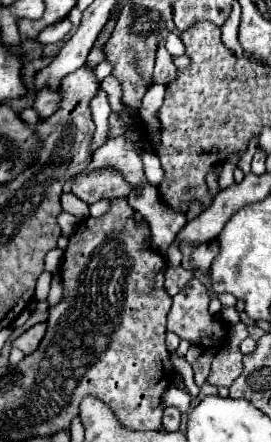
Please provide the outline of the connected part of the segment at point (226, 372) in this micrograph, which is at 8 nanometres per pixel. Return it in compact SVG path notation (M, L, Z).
M238 323L232 327L232 335L226 341L226 345L218 351L218 355L212 361L212 369L208 375L208 383L220 387L230 387L232 381L242 373L242 353L238 351L238 345L242 339L248 337L248 327L244 323Z

